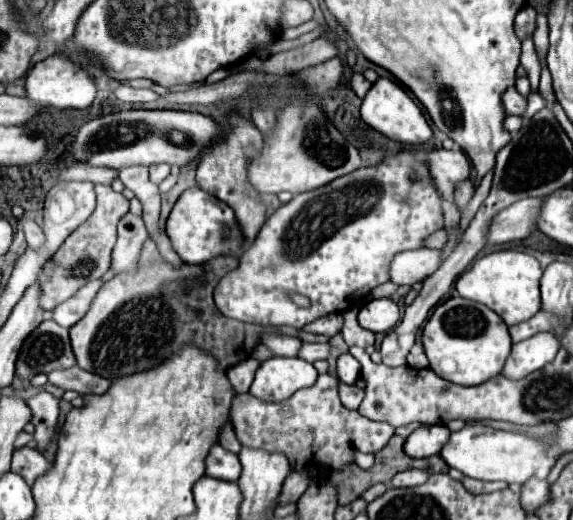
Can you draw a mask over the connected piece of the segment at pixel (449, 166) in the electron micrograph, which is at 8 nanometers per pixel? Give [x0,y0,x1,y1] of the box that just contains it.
[421,148,471,200]

